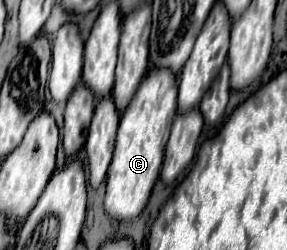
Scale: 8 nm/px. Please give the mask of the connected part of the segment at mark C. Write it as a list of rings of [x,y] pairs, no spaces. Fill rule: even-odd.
[[[171,69],[149,71],[119,121],[115,153],[107,173],[105,193],[105,211],[111,219],[133,221],[147,207],[153,185],[161,171],[165,143],[169,139],[175,113],[177,113],[177,75]]]

